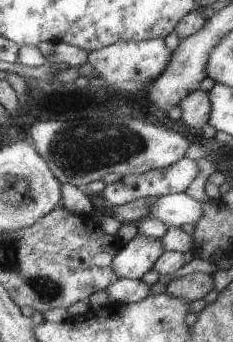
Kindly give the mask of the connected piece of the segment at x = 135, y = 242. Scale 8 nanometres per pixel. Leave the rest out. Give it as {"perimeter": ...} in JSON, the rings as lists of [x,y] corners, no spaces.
{"perimeter":[[[136,233],[130,242],[122,245],[114,259],[113,271],[118,279],[141,280],[164,253],[161,240]]]}

